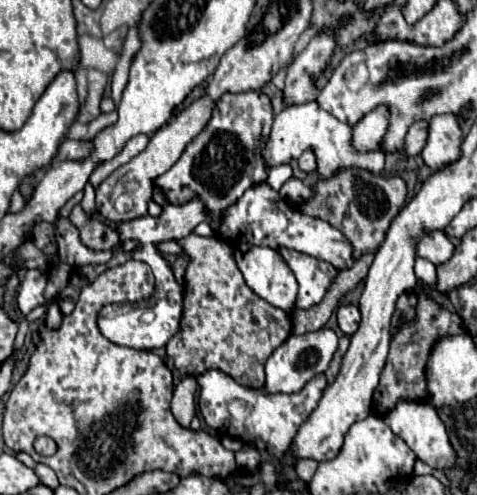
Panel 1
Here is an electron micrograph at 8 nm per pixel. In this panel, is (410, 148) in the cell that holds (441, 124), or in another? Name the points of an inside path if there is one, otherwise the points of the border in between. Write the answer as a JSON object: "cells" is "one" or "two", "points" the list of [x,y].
{"cells":"two","points":[[421,154],[421,152],[424,150],[424,147],[426,147],[427,145],[427,138],[429,135],[429,120]]}

